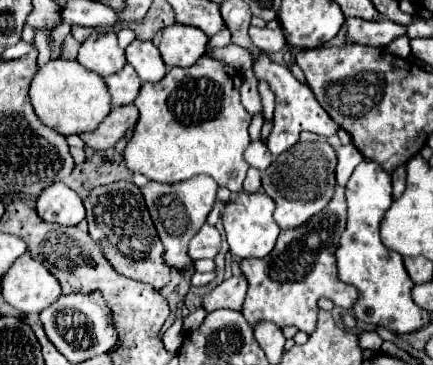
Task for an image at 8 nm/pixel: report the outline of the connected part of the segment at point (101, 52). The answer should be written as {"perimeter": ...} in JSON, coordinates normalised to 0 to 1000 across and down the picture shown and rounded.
{"perimeter":[[[217,88],[189,121],[180,170],[231,208],[254,208],[291,181],[291,142],[273,126],[263,88]]]}

